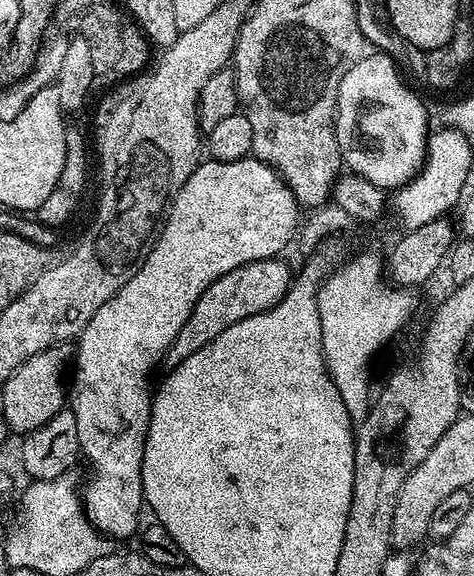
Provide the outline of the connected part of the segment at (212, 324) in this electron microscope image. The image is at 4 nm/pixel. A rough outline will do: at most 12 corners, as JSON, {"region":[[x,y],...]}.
{"region":[[275,258],[212,282],[180,326],[165,363],[184,362],[228,326],[286,297],[292,271]]}

